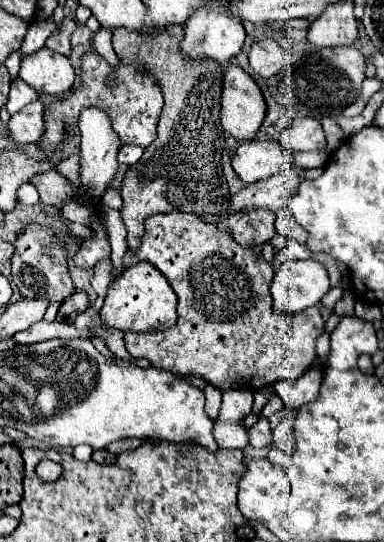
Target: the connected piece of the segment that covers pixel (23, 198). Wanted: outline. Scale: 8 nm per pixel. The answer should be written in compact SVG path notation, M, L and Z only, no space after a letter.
M32 183L22 185L16 192L17 202L24 205L36 205L40 201L40 195Z

